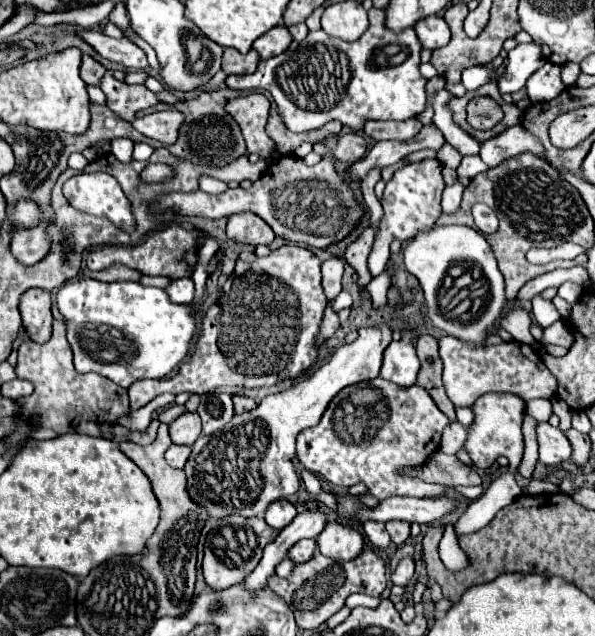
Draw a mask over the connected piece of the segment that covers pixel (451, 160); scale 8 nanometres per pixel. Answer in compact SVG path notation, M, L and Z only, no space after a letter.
M442 145L442 149L438 151L438 161L440 161L442 165L450 167L450 169L458 169L460 159L462 159L462 157L458 155L458 151L454 151L454 147L450 147L450 145Z

